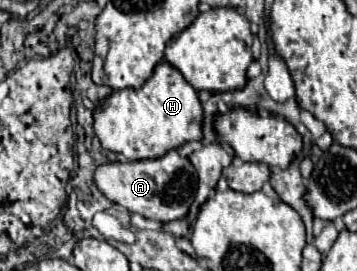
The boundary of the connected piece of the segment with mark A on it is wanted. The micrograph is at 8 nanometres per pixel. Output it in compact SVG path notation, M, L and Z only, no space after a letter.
M173 151L157 161L105 163L95 171L95 185L109 201L123 205L131 213L139 213L145 219L169 223L189 215L189 207L195 199L197 189L197 171L189 159Z

